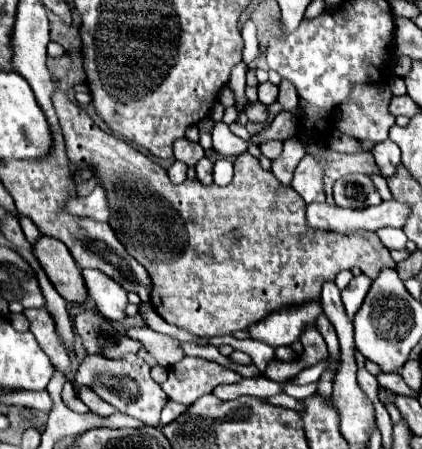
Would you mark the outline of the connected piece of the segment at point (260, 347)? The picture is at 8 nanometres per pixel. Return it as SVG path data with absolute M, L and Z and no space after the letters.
M230 335L225 336L205 336L205 340L211 344L211 346L223 346L230 345L236 350L248 354L253 361L253 364L257 366L262 376L265 374L265 369L270 360L275 356L274 349L269 345L254 341L251 338L239 340Z

